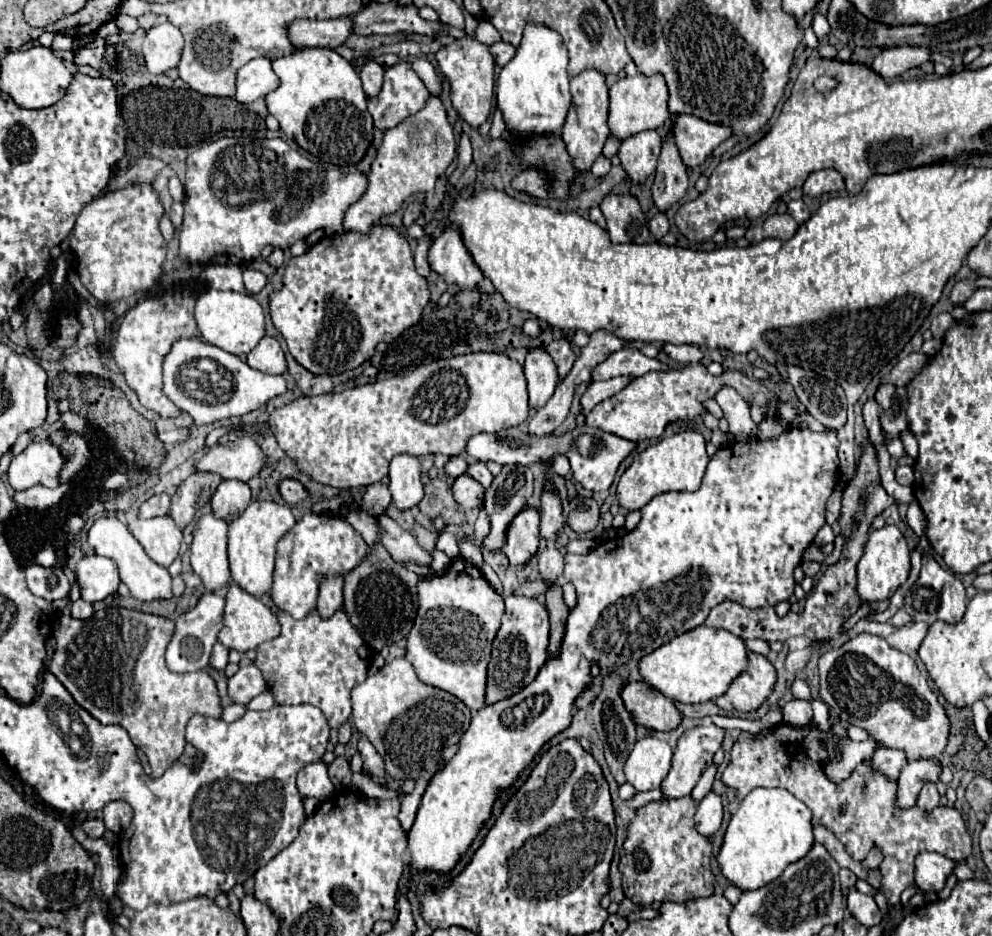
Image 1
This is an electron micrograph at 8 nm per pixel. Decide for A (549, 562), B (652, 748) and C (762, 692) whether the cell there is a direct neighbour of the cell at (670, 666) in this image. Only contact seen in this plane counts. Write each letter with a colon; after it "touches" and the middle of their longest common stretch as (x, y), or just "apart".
A: apart
B: apart
C: touches (735, 677)

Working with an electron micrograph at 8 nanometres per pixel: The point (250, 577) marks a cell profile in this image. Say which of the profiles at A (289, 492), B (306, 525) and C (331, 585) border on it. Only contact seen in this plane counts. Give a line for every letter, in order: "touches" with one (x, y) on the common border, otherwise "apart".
A: touches (289, 505)
B: touches (275, 553)
C: apart

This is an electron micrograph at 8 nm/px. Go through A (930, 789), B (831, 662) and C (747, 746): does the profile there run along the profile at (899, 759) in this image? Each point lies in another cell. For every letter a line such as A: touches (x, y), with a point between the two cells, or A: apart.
A: apart
B: touches (897, 748)
C: touches (881, 771)

